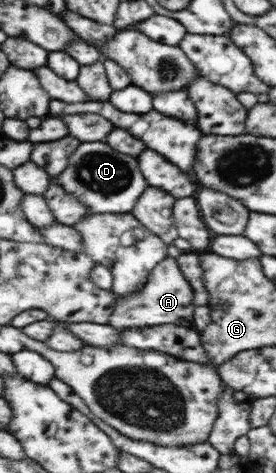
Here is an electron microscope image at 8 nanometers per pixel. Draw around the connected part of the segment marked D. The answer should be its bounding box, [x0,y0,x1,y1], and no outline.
[52,142,149,213]

